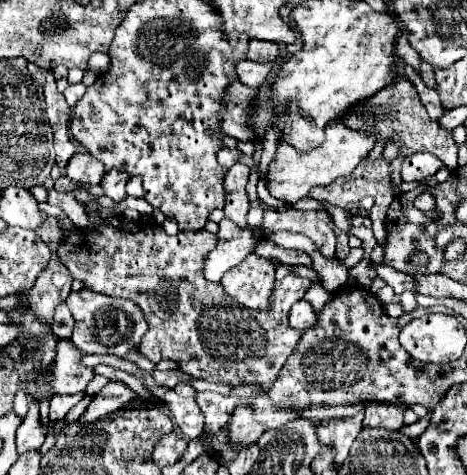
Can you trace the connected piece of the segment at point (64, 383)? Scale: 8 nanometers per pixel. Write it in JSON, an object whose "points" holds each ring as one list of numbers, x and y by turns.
{"points":[[65,338,59,340,53,374,47,380,41,380,41,384,49,382,49,390,53,394,77,394,85,390,85,386,93,380,93,374,93,368,81,364,81,352]]}

